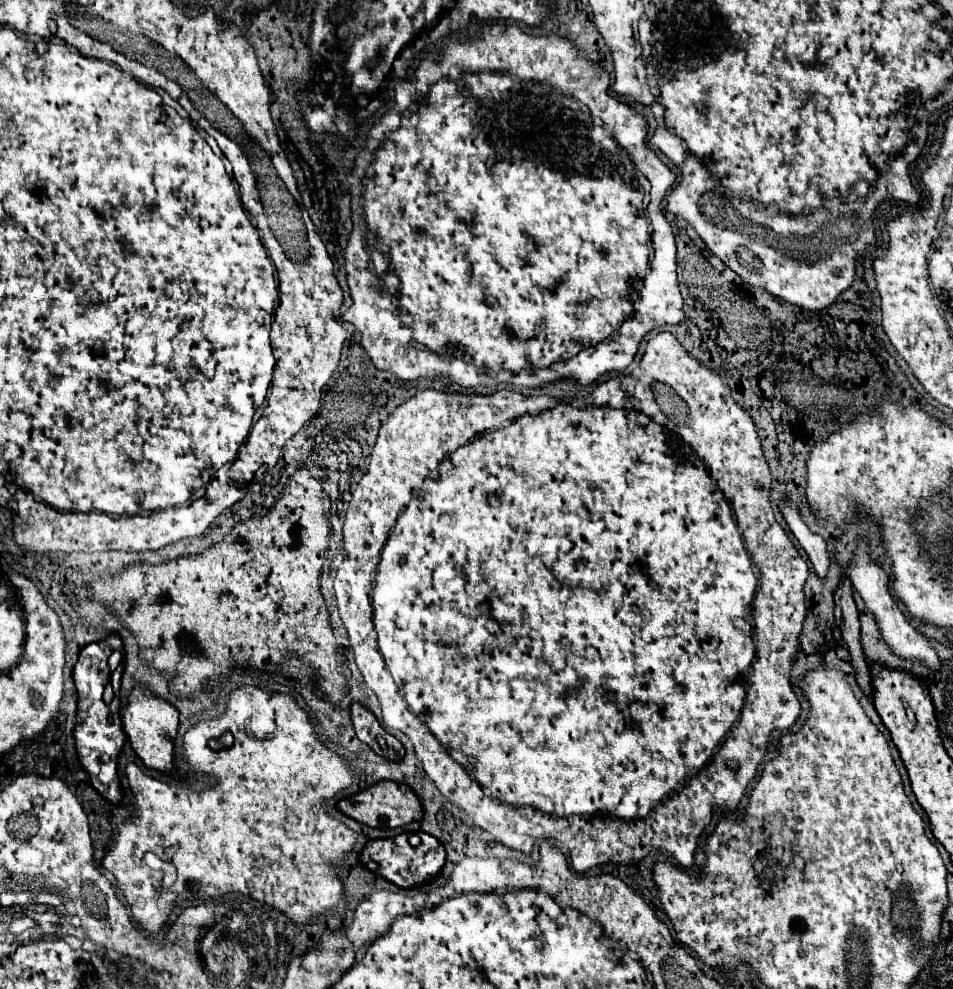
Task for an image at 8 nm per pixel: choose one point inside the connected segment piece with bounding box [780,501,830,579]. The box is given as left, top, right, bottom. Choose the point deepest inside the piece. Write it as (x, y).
(814, 545)

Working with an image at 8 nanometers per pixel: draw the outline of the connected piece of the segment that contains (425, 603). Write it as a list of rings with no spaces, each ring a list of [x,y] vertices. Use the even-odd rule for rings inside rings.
[[[658,333],[658,335],[654,335],[650,341],[648,341],[648,349],[646,349],[646,353],[642,355],[642,359],[640,359],[640,365],[632,371],[632,375],[626,375],[626,377],[618,377],[618,379],[608,379],[608,381],[604,381],[604,383],[600,383],[586,399],[580,399],[580,397],[572,397],[570,399],[570,403],[574,403],[576,407],[584,407],[584,405],[608,405],[608,407],[586,407],[586,409],[576,409],[576,407],[572,407],[572,405],[568,405],[568,403],[560,403],[562,399],[560,397],[550,397],[550,395],[532,395],[532,397],[524,397],[522,393],[514,393],[514,391],[498,391],[496,395],[478,395],[478,393],[468,393],[468,395],[464,395],[464,393],[454,393],[454,391],[446,391],[446,389],[432,389],[432,387],[428,387],[428,389],[422,389],[422,391],[418,391],[412,399],[408,399],[408,401],[404,401],[402,405],[398,405],[392,413],[390,413],[390,417],[388,417],[388,421],[380,427],[380,433],[378,433],[378,441],[376,441],[376,445],[374,445],[374,451],[372,451],[372,455],[370,455],[370,465],[368,465],[368,469],[366,469],[366,473],[362,475],[362,479],[358,481],[358,485],[356,485],[356,489],[354,489],[354,493],[352,493],[352,501],[350,501],[350,507],[348,507],[348,511],[346,511],[346,521],[344,521],[344,551],[346,551],[346,559],[342,561],[342,565],[340,565],[340,569],[338,569],[338,575],[336,575],[336,581],[334,581],[334,593],[336,593],[336,601],[338,601],[338,611],[340,611],[340,619],[344,621],[344,627],[346,627],[346,631],[348,631],[348,637],[350,637],[350,647],[352,647],[352,651],[354,651],[354,659],[356,659],[356,665],[358,665],[358,669],[360,669],[360,673],[362,673],[362,677],[364,677],[364,683],[376,693],[376,697],[378,697],[378,701],[380,701],[380,705],[382,705],[382,719],[384,719],[384,723],[388,725],[388,727],[392,727],[392,729],[398,729],[398,731],[402,731],[404,735],[408,735],[408,739],[412,741],[412,745],[414,745],[414,751],[416,751],[416,757],[422,761],[422,765],[424,765],[424,771],[426,771],[426,775],[436,783],[436,787],[440,789],[440,793],[450,801],[450,803],[454,803],[456,807],[460,807],[470,819],[472,819],[472,823],[476,825],[476,827],[480,827],[480,829],[484,829],[484,831],[488,831],[498,843],[502,843],[502,845],[506,845],[508,849],[514,849],[514,851],[520,851],[520,853],[524,853],[524,855],[532,855],[532,849],[534,849],[534,845],[536,845],[536,841],[540,843],[540,841],[558,841],[558,845],[562,845],[562,847],[566,847],[568,851],[570,851],[570,859],[572,859],[572,865],[574,865],[574,871],[578,871],[578,873],[584,873],[584,871],[588,871],[588,869],[592,869],[592,867],[596,867],[596,865],[602,865],[602,863],[622,863],[622,865],[632,865],[632,863],[638,863],[638,861],[642,861],[644,857],[648,857],[650,853],[662,853],[662,855],[666,855],[666,857],[670,857],[670,859],[674,859],[678,865],[682,865],[682,867],[692,867],[694,863],[696,863],[696,859],[694,859],[694,855],[696,855],[696,847],[698,847],[698,839],[700,839],[700,835],[702,835],[702,831],[708,827],[708,823],[710,823],[710,819],[712,819],[712,815],[714,815],[714,811],[728,811],[728,813],[734,813],[736,809],[738,809],[738,803],[740,803],[740,799],[744,797],[744,791],[746,791],[746,787],[748,787],[748,783],[750,783],[750,779],[756,775],[756,769],[758,769],[758,765],[760,765],[760,761],[764,759],[764,755],[768,753],[768,743],[770,743],[770,733],[772,731],[786,731],[786,729],[790,729],[794,723],[796,723],[796,719],[800,717],[800,711],[802,711],[802,707],[800,707],[800,701],[798,701],[798,697],[796,697],[796,693],[794,693],[794,689],[792,689],[792,683],[790,683],[790,671],[792,671],[792,665],[794,665],[794,659],[796,659],[796,655],[798,655],[798,651],[800,651],[800,635],[802,635],[802,627],[804,627],[804,619],[806,619],[806,615],[808,615],[808,607],[806,607],[806,595],[804,595],[804,583],[806,583],[806,577],[808,577],[808,563],[800,557],[800,553],[798,553],[798,549],[792,545],[792,541],[788,539],[788,535],[786,535],[786,531],[780,527],[780,523],[776,521],[776,517],[774,517],[774,511],[772,511],[772,505],[770,505],[770,487],[772,487],[772,475],[770,475],[770,469],[768,469],[768,463],[766,463],[766,457],[764,457],[764,449],[762,449],[762,441],[760,441],[760,437],[758,437],[758,429],[756,429],[756,425],[754,425],[754,421],[752,421],[752,417],[750,417],[750,413],[742,407],[742,405],[738,405],[736,401],[734,401],[734,397],[732,397],[732,391],[730,391],[730,387],[724,383],[724,379],[714,371],[714,369],[710,369],[710,367],[706,367],[704,363],[700,363],[696,357],[692,357],[680,343],[678,343],[678,339],[672,335],[672,333]],[[724,739],[724,743],[720,745],[720,749],[722,751],[718,751],[716,755],[714,755],[714,749],[718,747],[718,743]],[[466,771],[494,797],[494,799],[490,799],[490,797],[486,797],[484,795],[484,791],[482,791],[482,787],[466,773]],[[542,813],[548,813],[548,815],[556,815],[556,817],[574,817],[574,815],[578,815],[578,817],[574,817],[574,819],[556,819],[556,817],[548,817],[548,815],[542,815]]]

